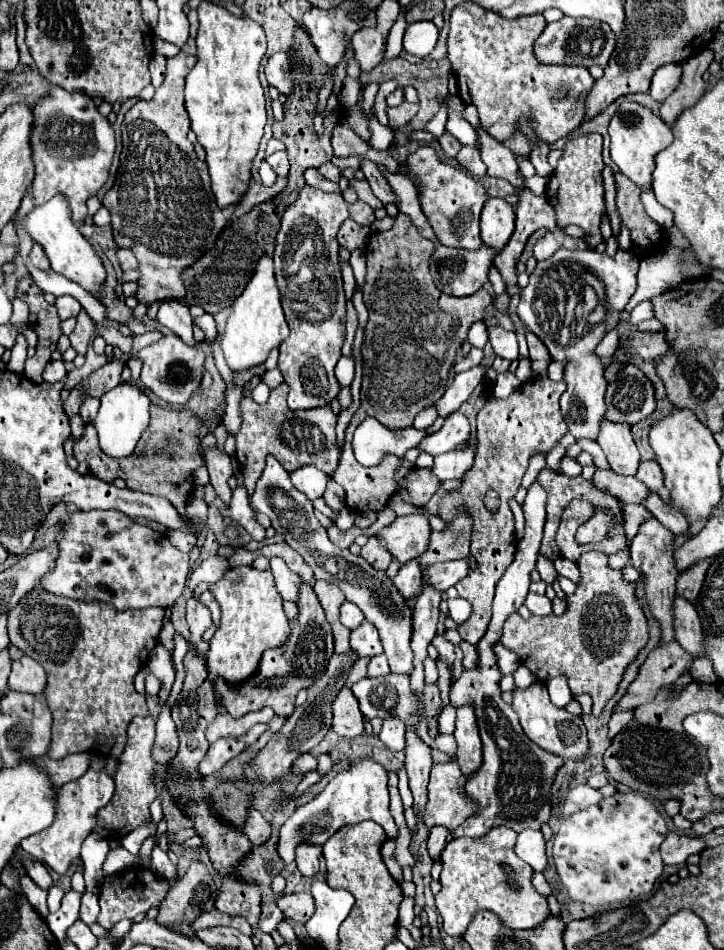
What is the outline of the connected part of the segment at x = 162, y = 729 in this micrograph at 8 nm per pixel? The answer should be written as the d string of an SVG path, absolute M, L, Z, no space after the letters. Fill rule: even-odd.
M166 702L161 703L161 715L157 719L157 743L155 743L155 761L159 765L165 765L171 759L171 753L175 753L177 745L177 733L171 717L171 709Z

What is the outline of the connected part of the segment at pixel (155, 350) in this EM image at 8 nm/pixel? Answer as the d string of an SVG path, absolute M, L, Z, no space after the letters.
M167 335L159 343L149 345L133 355L133 359L141 359L141 383L155 393L155 397L173 403L173 405L185 405L191 397L191 393L199 387L203 377L203 361L205 355L201 349L185 345L177 335Z

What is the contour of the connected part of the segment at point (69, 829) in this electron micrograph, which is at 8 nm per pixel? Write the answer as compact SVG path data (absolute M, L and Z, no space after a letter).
M89 769L77 781L71 781L71 783L59 787L59 813L55 815L53 825L45 831L39 831L37 835L23 839L21 849L25 853L33 855L35 859L39 859L41 863L47 863L59 875L67 873L71 863L75 859L79 859L85 837L97 825L97 811L109 803L109 799L113 797L113 791L115 791L113 779L105 771L95 771L95 769Z

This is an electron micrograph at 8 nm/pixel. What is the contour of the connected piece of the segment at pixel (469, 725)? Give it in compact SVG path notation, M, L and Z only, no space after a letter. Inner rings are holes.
M471 707L457 709L457 727L453 735L457 739L455 763L461 767L461 773L469 777L483 763L483 745L479 739L477 721L475 721L475 713L471 711Z

